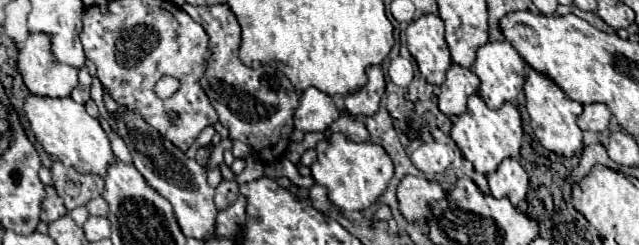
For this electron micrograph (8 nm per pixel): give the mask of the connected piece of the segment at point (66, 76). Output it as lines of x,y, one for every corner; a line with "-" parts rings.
31,33
25,47
17,53
17,67
29,93
39,97
69,97
77,87
77,69
53,61
49,37

